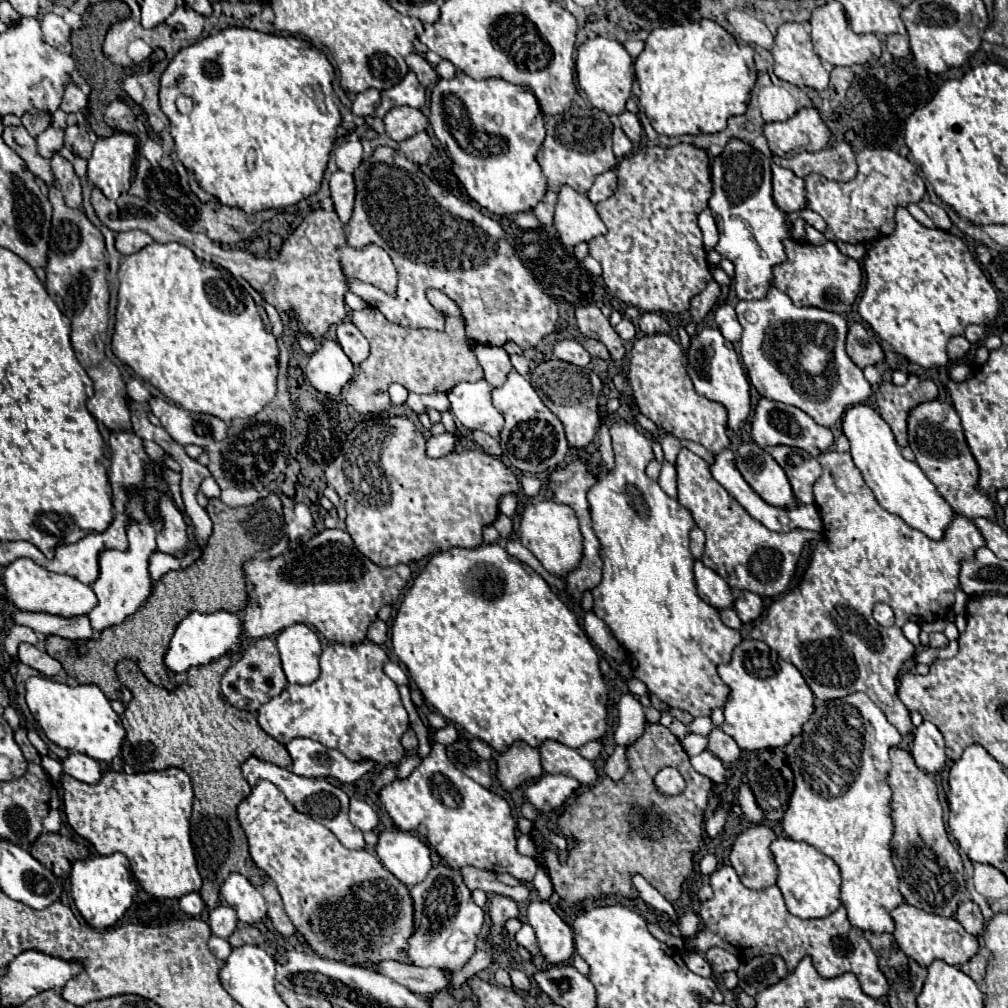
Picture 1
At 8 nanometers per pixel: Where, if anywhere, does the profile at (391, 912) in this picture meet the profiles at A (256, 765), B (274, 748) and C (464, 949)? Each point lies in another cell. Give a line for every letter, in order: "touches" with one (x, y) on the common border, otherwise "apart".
A: touches (307, 814)
B: touches (246, 837)
C: touches (414, 926)

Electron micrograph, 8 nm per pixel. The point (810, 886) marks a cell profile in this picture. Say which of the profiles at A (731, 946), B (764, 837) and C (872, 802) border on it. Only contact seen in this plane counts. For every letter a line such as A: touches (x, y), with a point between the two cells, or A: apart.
A: touches (796, 915)
B: touches (773, 860)
C: touches (825, 855)

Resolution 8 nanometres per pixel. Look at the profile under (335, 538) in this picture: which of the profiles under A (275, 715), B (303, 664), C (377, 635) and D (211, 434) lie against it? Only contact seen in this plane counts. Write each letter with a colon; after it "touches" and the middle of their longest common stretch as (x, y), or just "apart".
A: touches (344, 643)
B: touches (305, 625)
C: touches (368, 627)
D: apart

